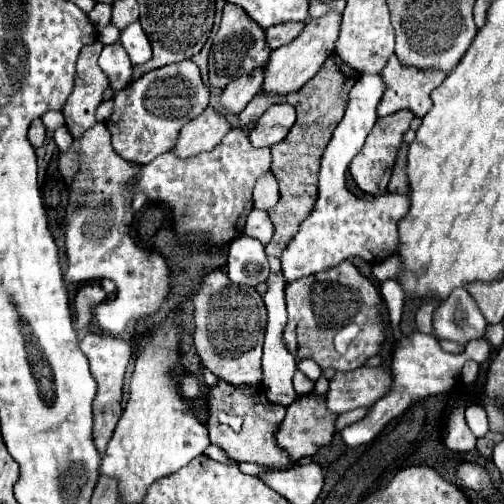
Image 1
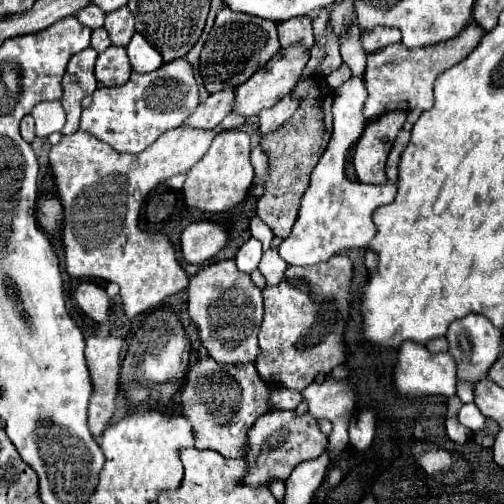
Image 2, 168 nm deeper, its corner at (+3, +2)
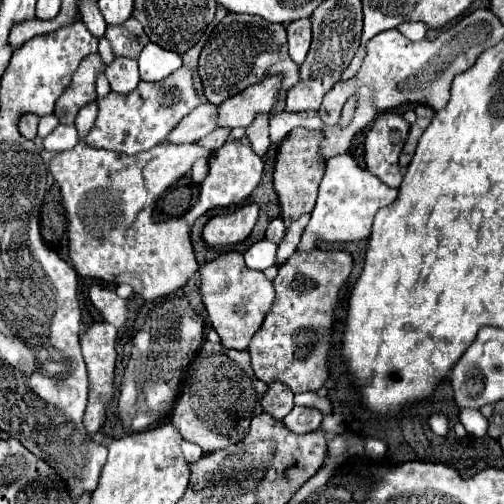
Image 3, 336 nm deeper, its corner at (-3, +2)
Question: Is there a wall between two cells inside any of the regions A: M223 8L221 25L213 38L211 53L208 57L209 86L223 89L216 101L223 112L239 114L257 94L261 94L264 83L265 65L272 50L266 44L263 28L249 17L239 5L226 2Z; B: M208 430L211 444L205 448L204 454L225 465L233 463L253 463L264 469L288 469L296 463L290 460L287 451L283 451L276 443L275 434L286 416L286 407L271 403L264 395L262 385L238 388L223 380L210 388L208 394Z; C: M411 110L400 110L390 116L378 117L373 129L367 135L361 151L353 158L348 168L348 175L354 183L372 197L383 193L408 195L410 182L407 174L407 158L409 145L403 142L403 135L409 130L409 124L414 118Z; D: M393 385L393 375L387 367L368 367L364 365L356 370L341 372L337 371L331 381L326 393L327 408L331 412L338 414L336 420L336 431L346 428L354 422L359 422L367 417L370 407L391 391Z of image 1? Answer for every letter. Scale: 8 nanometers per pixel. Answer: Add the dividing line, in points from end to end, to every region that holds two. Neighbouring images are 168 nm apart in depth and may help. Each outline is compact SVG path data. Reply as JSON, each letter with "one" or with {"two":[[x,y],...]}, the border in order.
{"A":{"two":[[264,67],[255,67],[248,74],[241,75],[232,80],[224,89]]},"B":{"two":[[211,444],[216,444],[235,462]]},"C":{"two":[[403,142],[398,147],[390,178],[385,187],[386,192]]},"D":{"two":[[369,407],[359,406],[338,415]]}}

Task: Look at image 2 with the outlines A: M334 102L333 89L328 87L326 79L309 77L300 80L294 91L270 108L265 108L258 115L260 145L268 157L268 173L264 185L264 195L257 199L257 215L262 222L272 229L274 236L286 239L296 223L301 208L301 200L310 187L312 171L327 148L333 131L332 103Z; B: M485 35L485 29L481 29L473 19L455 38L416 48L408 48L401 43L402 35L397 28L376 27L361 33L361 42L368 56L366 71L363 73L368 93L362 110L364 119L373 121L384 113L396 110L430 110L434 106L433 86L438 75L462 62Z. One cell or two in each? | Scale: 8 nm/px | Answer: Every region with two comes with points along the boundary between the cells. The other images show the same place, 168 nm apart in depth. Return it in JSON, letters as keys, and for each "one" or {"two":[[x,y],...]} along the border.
{"A":{"two":[[290,95],[297,99],[297,108],[282,125],[269,132],[260,140]]},"B":{"two":[[400,43],[391,43],[367,53]]}}

